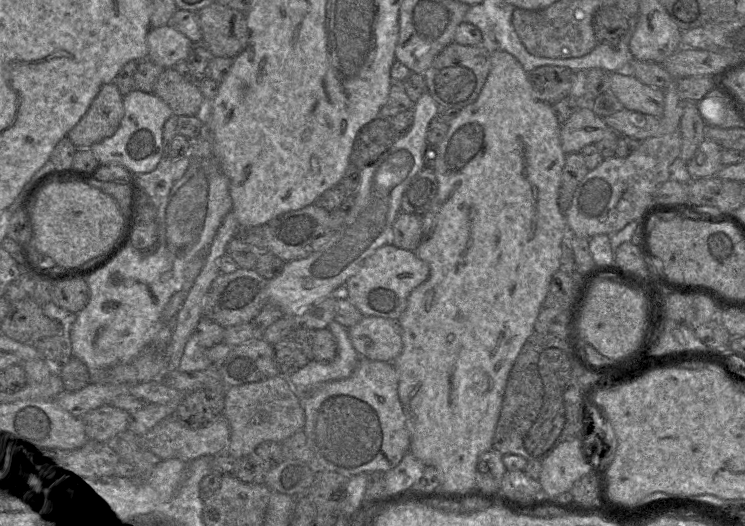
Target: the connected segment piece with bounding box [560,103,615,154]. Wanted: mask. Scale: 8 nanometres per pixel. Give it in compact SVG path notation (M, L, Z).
M582 104L568 120L561 124L560 139L561 147L565 154L580 152L585 146L595 144L615 132L604 120L597 116L589 104Z

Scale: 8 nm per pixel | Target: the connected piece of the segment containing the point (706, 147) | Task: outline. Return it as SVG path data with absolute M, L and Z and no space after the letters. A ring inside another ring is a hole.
M705 138L697 148L695 155L687 163L692 180L716 177L723 166L721 163L722 148L713 140Z

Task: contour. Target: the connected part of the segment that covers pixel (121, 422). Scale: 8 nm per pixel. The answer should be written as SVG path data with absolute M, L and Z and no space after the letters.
M102 405L83 414L81 422L88 440L107 443L126 430L128 415L124 410Z

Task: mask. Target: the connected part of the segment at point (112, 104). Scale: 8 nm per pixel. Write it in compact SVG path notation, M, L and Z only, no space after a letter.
M115 83L101 86L88 111L67 133L76 148L89 148L92 144L112 136L124 115L123 96Z

